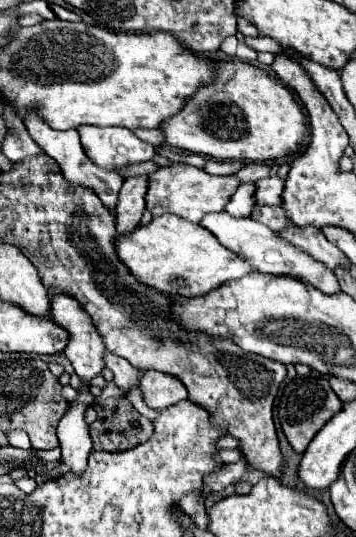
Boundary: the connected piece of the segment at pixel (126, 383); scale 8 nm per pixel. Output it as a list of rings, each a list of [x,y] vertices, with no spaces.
[[[105,350],[103,362],[105,362],[105,368],[109,368],[109,370],[115,374],[113,380],[115,380],[115,384],[117,384],[123,392],[127,392],[129,388],[135,386],[135,382],[137,382],[137,368],[133,368],[127,360],[123,360],[121,356],[115,356],[113,352]]]

